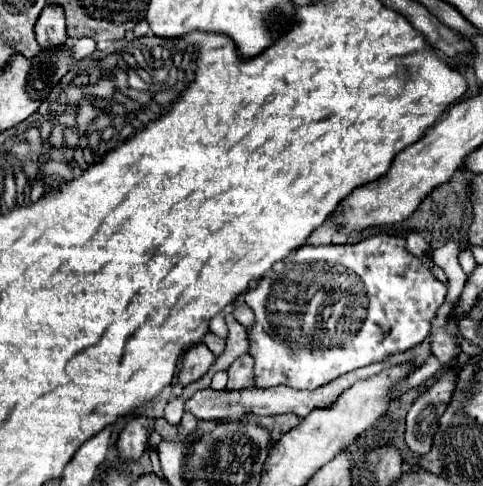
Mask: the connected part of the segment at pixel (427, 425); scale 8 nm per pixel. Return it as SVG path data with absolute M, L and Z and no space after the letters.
M446 372L436 378L436 382L418 396L406 416L406 444L416 454L426 454L432 446L432 438L438 430L438 420L444 414L456 376Z

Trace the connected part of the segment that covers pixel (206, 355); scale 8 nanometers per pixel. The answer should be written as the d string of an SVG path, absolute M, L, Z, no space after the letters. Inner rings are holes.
M196 344L192 346L184 360L182 360L182 370L178 374L178 380L182 386L186 384L192 384L196 380L200 380L208 370L210 366L216 362L216 354L206 346L206 344Z

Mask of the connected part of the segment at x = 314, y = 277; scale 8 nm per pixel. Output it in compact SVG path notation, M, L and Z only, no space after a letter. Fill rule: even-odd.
M376 234L344 246L306 244L298 248L278 270L270 270L256 288L244 294L244 302L256 314L256 324L248 330L256 386L316 390L346 372L382 362L384 358L402 354L404 350L412 350L428 336L430 320L444 298L446 286L432 276L428 266L406 250L404 238Z

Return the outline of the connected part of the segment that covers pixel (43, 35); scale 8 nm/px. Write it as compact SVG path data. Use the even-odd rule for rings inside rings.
M44 6L38 22L36 22L36 40L40 48L56 48L66 42L66 24L64 10L60 6Z

